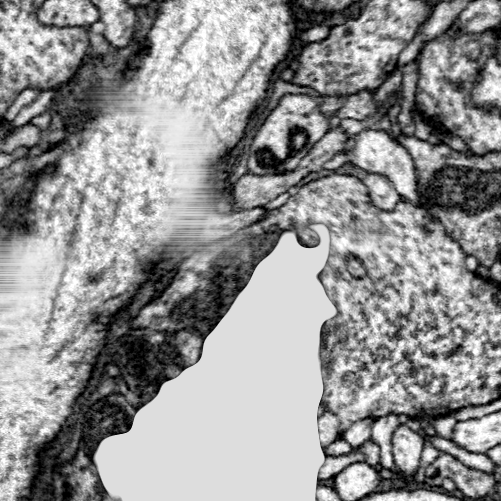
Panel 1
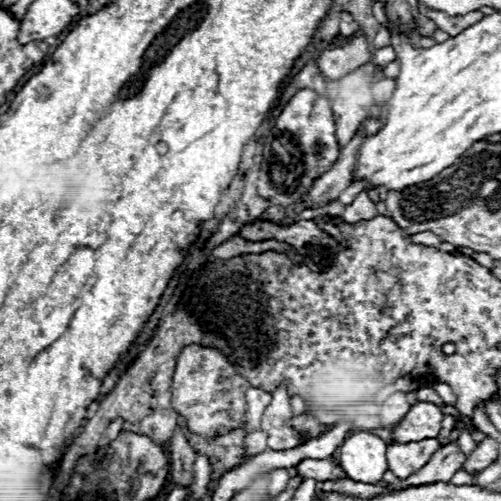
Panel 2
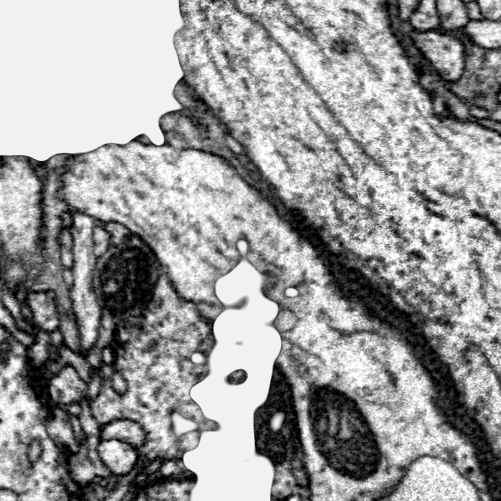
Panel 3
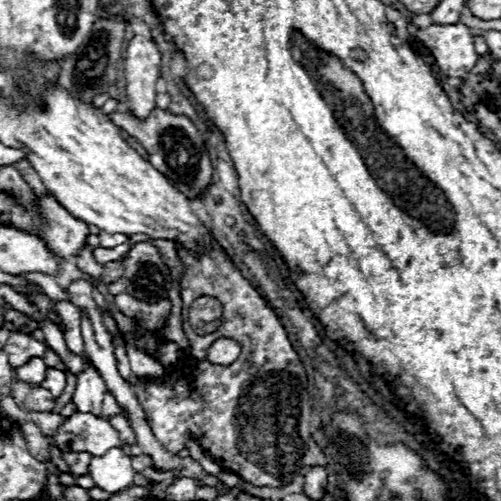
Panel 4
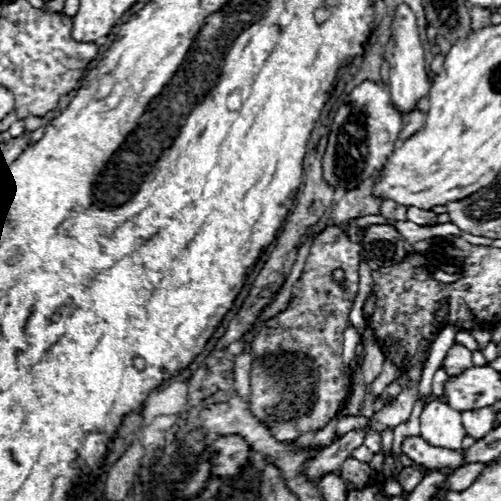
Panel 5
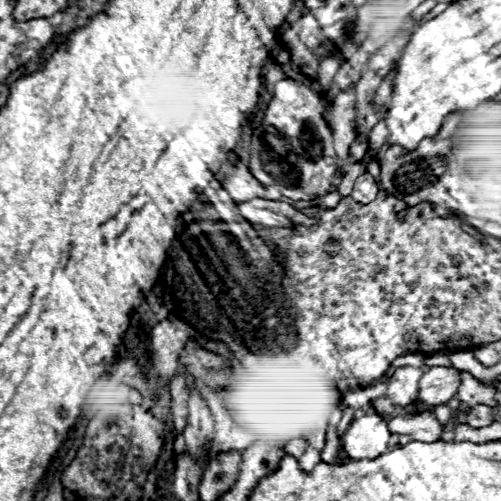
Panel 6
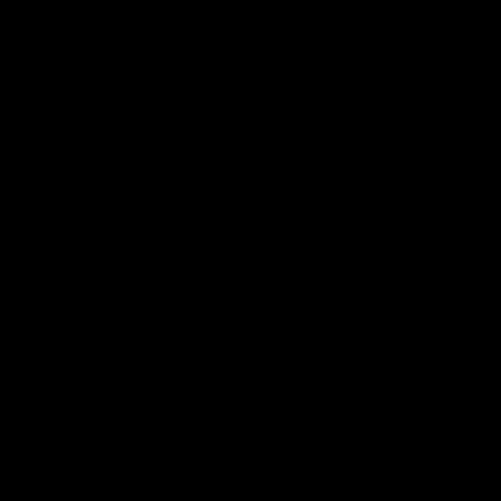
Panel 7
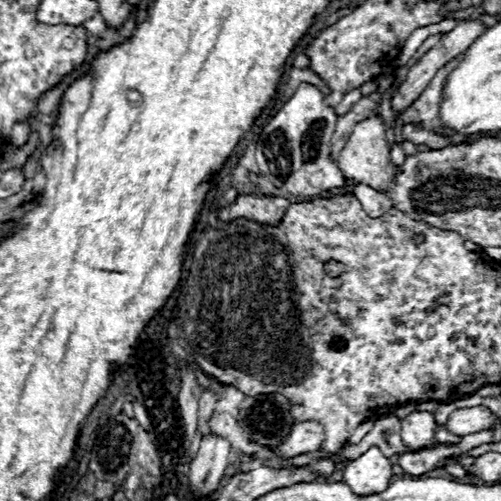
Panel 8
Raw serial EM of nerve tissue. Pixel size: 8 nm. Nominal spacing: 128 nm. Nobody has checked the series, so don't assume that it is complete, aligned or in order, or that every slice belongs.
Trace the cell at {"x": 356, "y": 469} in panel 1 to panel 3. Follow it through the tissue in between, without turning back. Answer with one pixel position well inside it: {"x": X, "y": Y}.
{"x": 120, "y": 459}

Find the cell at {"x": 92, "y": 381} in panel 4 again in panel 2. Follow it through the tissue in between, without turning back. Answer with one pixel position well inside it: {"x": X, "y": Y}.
{"x": 396, "y": 406}

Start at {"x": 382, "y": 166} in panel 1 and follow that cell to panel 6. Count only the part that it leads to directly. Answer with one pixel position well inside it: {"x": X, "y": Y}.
{"x": 341, "y": 118}

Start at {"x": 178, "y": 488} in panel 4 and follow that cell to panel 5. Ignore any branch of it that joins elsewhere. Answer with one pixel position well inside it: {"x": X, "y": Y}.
{"x": 374, "y": 442}

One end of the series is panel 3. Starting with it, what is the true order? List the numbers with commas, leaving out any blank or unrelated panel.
3, 4, 5, 2, 6, 8, 1

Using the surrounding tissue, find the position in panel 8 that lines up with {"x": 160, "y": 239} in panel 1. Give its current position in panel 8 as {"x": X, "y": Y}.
{"x": 167, "y": 223}

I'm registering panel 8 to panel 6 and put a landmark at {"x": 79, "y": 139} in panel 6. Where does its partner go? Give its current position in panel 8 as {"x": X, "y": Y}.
{"x": 109, "y": 151}

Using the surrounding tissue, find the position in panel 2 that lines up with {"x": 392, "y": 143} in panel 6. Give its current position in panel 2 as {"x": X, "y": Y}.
{"x": 397, "y": 162}

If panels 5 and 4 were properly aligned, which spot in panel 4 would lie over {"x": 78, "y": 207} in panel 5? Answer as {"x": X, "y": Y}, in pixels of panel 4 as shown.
{"x": 468, "y": 236}

